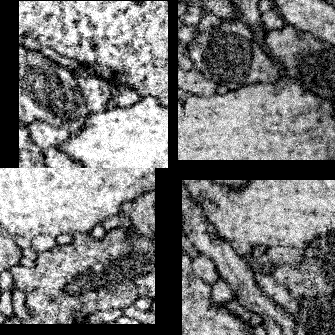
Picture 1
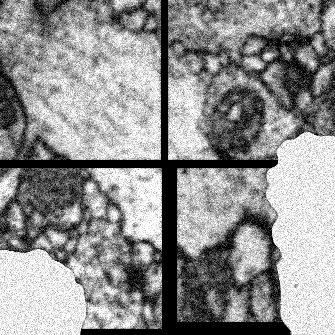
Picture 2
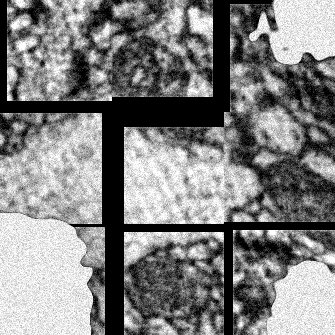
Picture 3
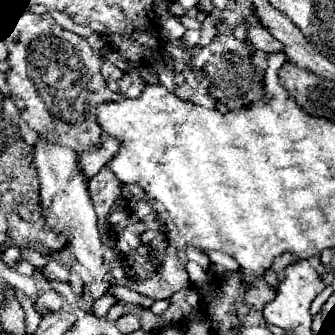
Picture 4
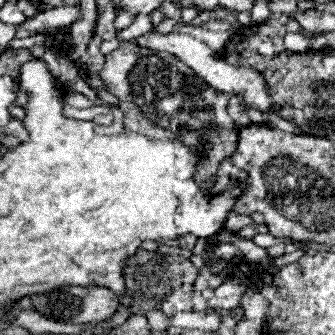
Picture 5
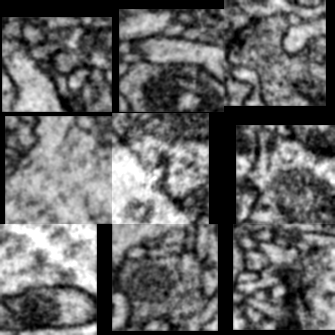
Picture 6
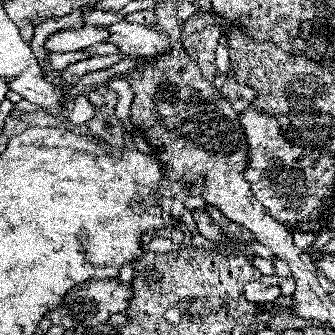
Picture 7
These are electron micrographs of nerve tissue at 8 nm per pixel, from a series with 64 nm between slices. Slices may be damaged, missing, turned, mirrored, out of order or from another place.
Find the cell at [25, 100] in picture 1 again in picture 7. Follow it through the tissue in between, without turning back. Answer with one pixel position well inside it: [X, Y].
[298, 186]

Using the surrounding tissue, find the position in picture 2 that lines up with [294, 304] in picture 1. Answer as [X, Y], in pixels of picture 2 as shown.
[299, 122]

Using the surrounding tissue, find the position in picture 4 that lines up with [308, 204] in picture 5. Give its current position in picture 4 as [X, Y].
[60, 70]

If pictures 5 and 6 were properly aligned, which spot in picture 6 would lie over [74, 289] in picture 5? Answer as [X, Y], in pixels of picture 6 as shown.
[46, 288]

